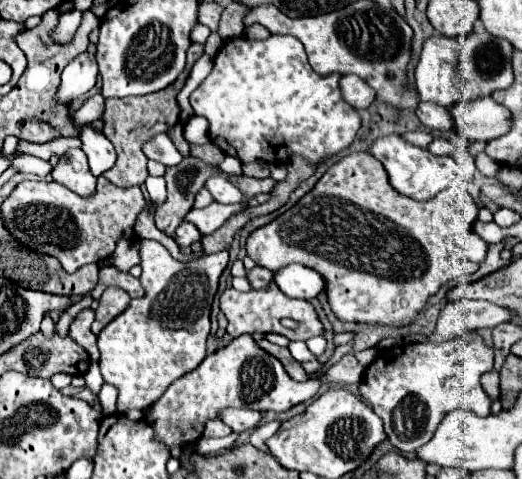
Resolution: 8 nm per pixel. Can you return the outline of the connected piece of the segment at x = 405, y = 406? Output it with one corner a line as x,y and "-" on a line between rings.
478,332
438,344
416,342
378,350
376,360
360,380
358,390
382,418
388,440
400,452
414,452
432,438
436,426
448,412
466,408
478,416
490,414
492,400
482,390
480,376
492,370
492,356
492,348
484,344
484,338

